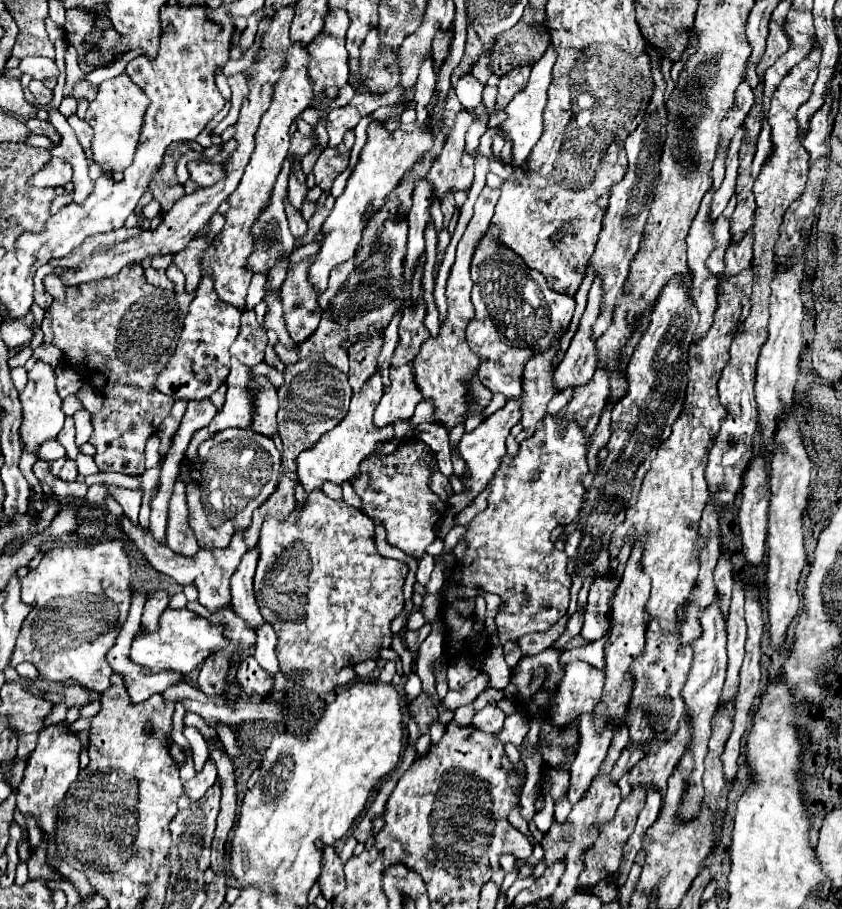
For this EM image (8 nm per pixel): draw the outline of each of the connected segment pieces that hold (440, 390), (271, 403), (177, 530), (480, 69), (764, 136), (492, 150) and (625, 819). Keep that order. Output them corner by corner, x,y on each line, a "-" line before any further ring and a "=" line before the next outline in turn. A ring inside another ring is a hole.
489,186
483,188
483,192
477,198
475,204
475,214
463,234
463,238
459,240
457,246
457,258
453,262
453,268
449,272
447,278
447,318
441,322
439,326
439,334
435,338
427,338
427,342
423,342
419,354
415,356
413,364
415,364
415,382
419,382
419,388
423,392
425,400
433,400
437,410
435,410
435,420
441,422
443,426
451,428
457,422
465,420
465,382
469,380
469,374
473,370
477,370
479,358
475,358
475,354
469,350
467,340
465,340
465,326
467,322
473,318
473,302
471,302
471,290
473,281
469,276
469,264
471,264
471,256
473,250
477,246
477,242
481,240
481,236
487,232
487,226
493,218
493,208
499,200
499,190
491,190
=
257,376
257,382
261,382
261,396
259,396
259,410
255,410
255,418
251,428
255,428
257,432
261,432
263,436
273,436
277,434
277,390
275,386
265,378
265,376
=
179,476
169,502
169,524
165,540
173,552
181,556
195,556
199,544
189,526
189,506
185,500
185,492
187,492
187,482
183,480
183,476
=
492,51
483,53
480,56
478,63
472,68
471,74
475,76
484,86
487,85
487,80
491,76
492,72
490,70
=
763,120
761,122
761,134
759,134
759,138
757,138
757,152
755,152
755,160
753,160
753,178
757,178
757,174
759,174
759,170
761,170
761,166
763,166
763,162
765,162
765,158
767,158
767,154
771,154
771,136
769,136
769,126
767,126
767,122
=
549,46
549,48
545,50
545,54
533,64
527,86
525,86
523,90
519,90
519,92
513,96
513,100
507,104
507,108
505,108
505,114
507,114
505,122
503,122
501,126
493,128
493,130
487,130
487,132
481,136
479,152
491,160
491,170
493,170
497,176
501,176
503,180
507,180
507,178
511,176
511,172
515,172
515,168
525,168
525,166
527,166
527,158
529,158
533,146
539,142
539,138
541,138
541,134
543,134
543,118
541,118
541,114
543,114
545,104
547,104
547,86
549,86
549,82
551,82
551,68
553,68
553,64
555,64
555,58
557,58
557,52
555,52
553,46
-
505,138
513,140
513,158
511,158
511,164
501,164
499,158
497,158
497,152
499,152
499,148
503,146
=
641,784
641,786
635,786
631,790
631,794
627,798
623,798
623,802
619,804
617,808
617,814
613,820
609,822
603,822
603,826
599,826
599,836
597,840
583,852
583,862
585,862
585,868
579,876
579,886
581,888
591,888
591,886
597,886
597,882
601,880
607,880
611,878
617,870
619,870
619,864
623,860
623,848
625,848
625,842
627,838
631,836
633,828
635,828
635,822
637,822
637,814
643,810
645,806
645,794
647,794
647,788

